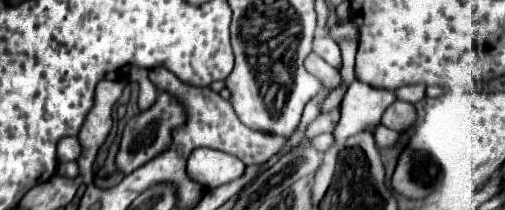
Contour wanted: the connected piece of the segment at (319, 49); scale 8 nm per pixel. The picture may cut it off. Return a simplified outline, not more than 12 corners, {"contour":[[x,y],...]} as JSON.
{"contour":[[315,37],[313,51],[329,65],[341,65],[341,49],[331,37]]}

